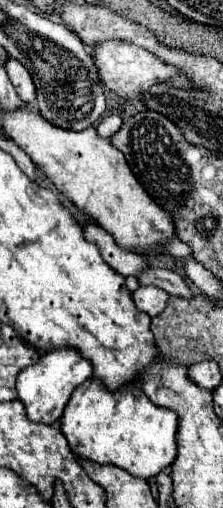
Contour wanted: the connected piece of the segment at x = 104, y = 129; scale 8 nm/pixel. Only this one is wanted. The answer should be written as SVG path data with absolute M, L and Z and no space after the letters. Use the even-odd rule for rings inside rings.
M106 115L100 125L96 127L96 133L102 137L102 139L110 139L110 135L114 135L114 131L118 131L122 125L122 119L118 115Z

